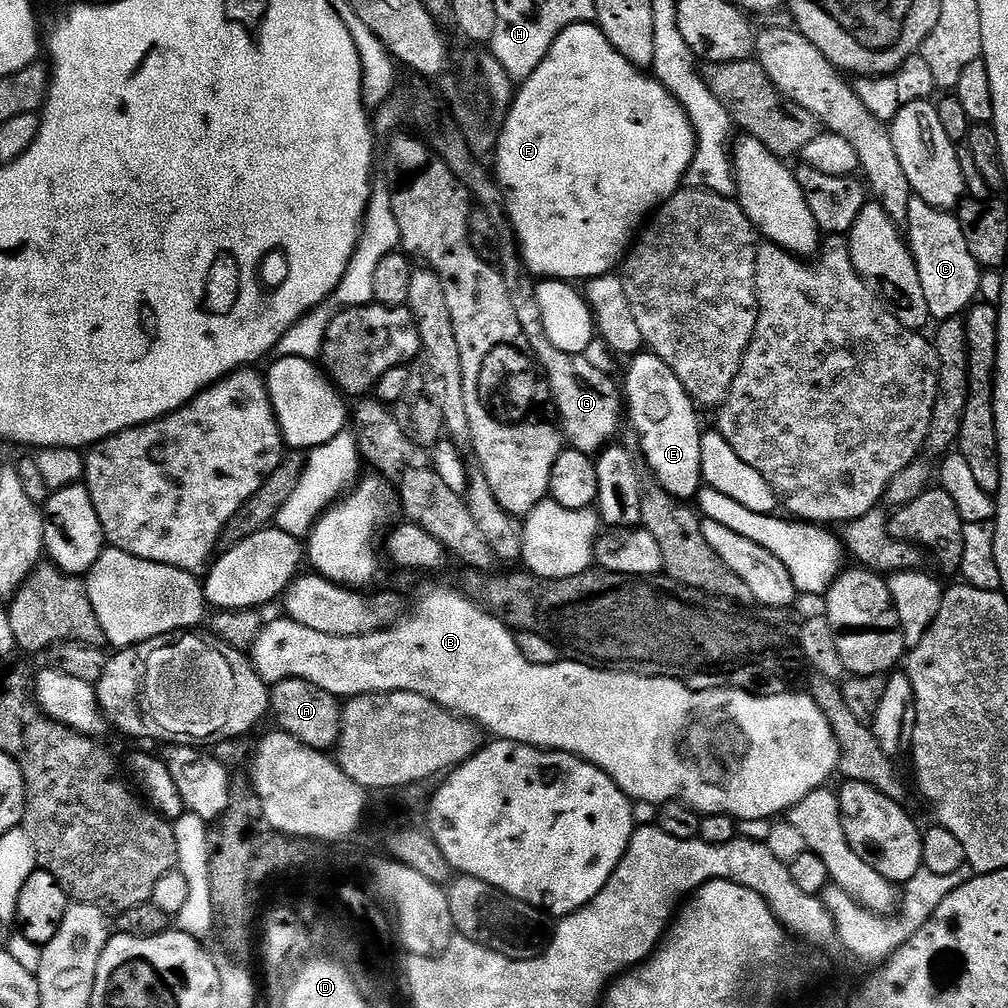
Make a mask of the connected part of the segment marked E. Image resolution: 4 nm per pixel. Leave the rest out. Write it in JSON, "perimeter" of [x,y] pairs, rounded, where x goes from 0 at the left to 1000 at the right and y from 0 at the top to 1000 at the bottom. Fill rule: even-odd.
{"perimeter":[[[639,347],[626,354],[623,378],[618,379],[621,394],[621,413],[627,416],[627,425],[635,436],[639,456],[648,468],[650,479],[656,480],[670,496],[676,498],[690,494],[698,480],[696,468],[696,424],[691,402],[682,387],[673,379],[669,367]]]}

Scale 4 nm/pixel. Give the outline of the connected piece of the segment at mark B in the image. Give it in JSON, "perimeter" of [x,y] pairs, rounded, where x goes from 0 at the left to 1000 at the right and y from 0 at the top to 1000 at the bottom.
{"perimeter":[[[429,583],[421,587],[413,595],[413,604],[409,608],[398,610],[392,619],[378,623],[376,627],[359,629],[358,631],[328,631],[315,629],[315,625],[308,625],[308,621],[300,621],[296,617],[279,613],[267,614],[262,620],[260,629],[250,639],[248,654],[255,669],[267,681],[287,675],[300,673],[304,677],[312,677],[312,681],[319,681],[327,688],[335,692],[362,690],[372,687],[410,687],[427,692],[432,698],[461,710],[470,718],[475,718],[481,727],[489,726],[489,731],[498,734],[508,734],[512,738],[525,738],[527,742],[539,742],[550,746],[564,746],[567,750],[574,750],[577,754],[584,754],[593,760],[608,776],[623,789],[623,793],[630,796],[645,796],[652,800],[674,796],[695,808],[707,806],[720,808],[727,813],[750,813],[750,798],[758,796],[784,796],[787,802],[801,787],[810,782],[816,782],[822,777],[821,773],[830,765],[832,756],[832,740],[825,727],[819,709],[807,696],[802,688],[793,690],[789,685],[777,687],[775,690],[752,690],[749,687],[737,687],[725,681],[715,681],[708,685],[688,685],[684,683],[678,674],[665,671],[634,671],[628,667],[605,667],[585,659],[574,657],[557,657],[546,661],[534,661],[522,653],[518,653],[518,645],[514,645],[509,624],[504,623],[494,613],[484,607],[479,607],[469,595],[464,594],[459,587],[448,583]]]}

